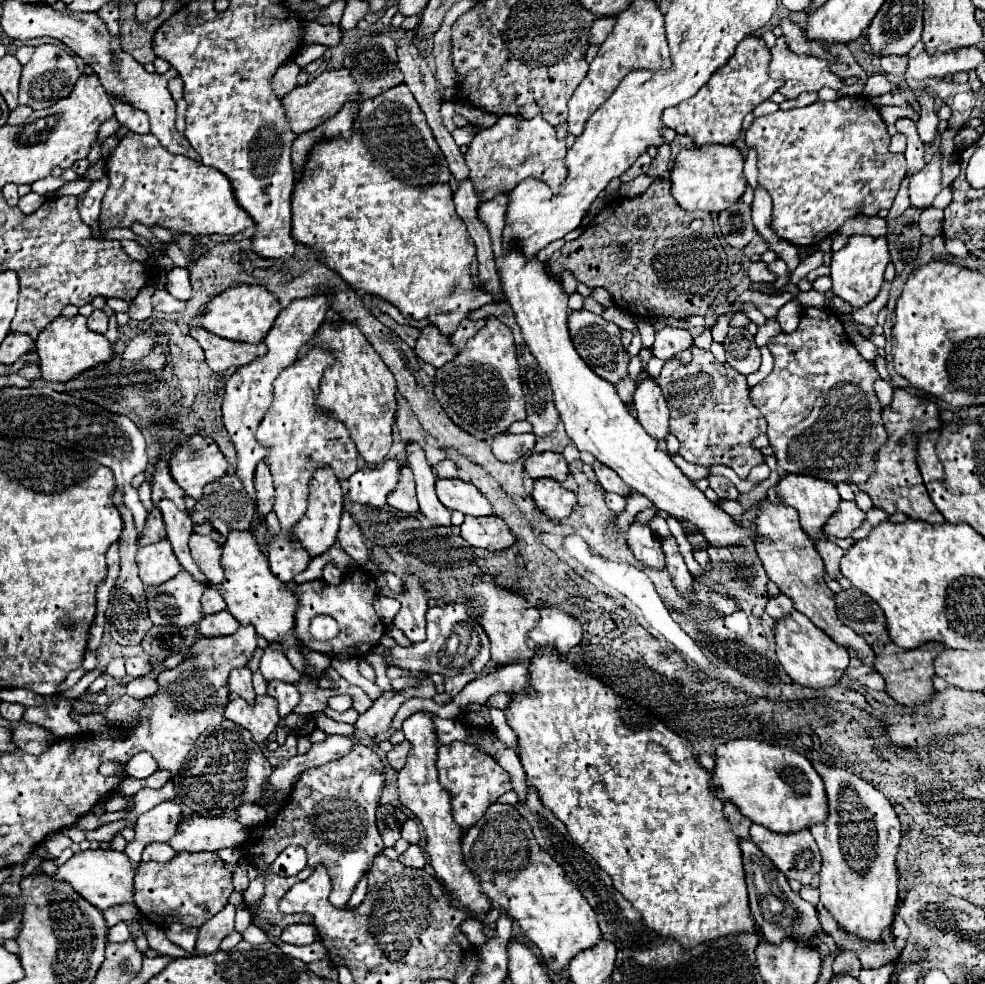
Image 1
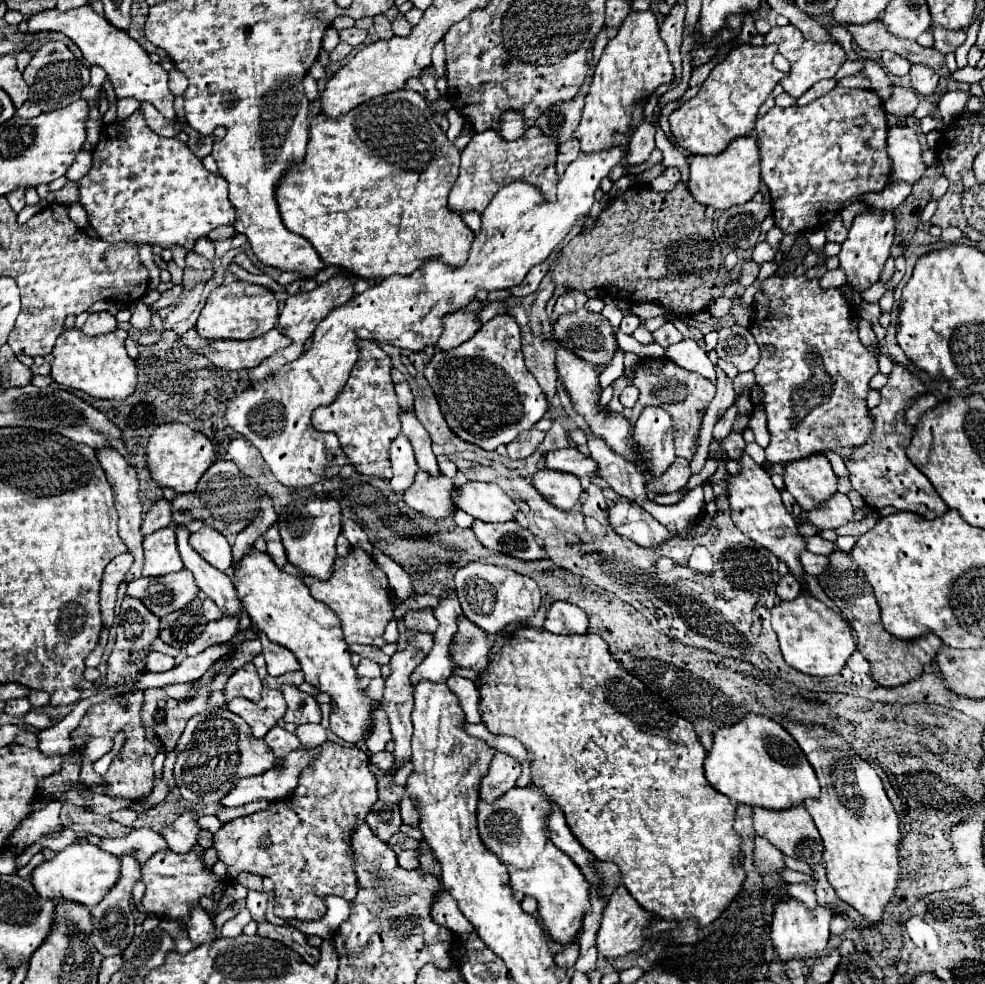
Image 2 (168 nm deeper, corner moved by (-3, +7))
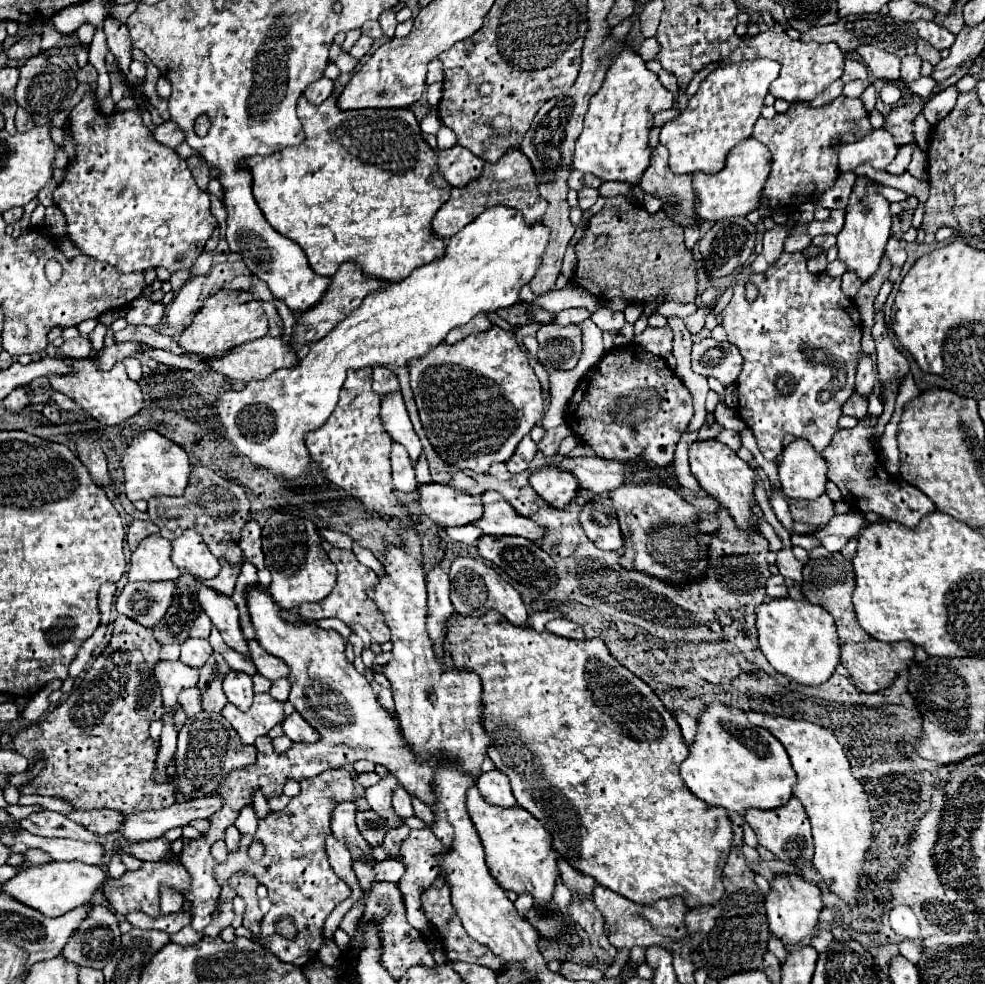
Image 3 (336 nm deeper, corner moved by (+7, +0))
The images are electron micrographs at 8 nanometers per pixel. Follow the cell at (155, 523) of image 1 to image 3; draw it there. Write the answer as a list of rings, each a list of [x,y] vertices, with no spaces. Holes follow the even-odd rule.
[[[133,521],[127,529],[127,547],[129,547],[129,551],[133,551],[139,545],[139,541],[143,541],[145,537],[149,537],[153,533],[159,533],[159,529],[151,521]]]

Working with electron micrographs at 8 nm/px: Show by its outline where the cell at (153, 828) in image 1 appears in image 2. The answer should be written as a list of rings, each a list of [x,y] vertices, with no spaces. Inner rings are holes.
[[[129,852],[121,856],[121,878],[113,886],[113,890],[103,898],[97,906],[91,908],[91,914],[95,918],[95,932],[93,932],[93,944],[103,956],[115,956],[121,954],[129,942],[133,940],[133,928],[135,928],[135,918],[133,918],[133,908],[131,908],[131,892],[137,880],[141,878],[141,864],[139,860]]]

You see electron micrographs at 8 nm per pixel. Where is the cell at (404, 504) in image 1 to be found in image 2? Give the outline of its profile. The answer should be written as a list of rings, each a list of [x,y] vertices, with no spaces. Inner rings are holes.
[[[423,470],[417,472],[413,484],[403,492],[403,500],[409,508],[431,518],[451,516],[455,504],[451,502],[451,490],[455,488],[453,480],[439,476],[431,478]]]

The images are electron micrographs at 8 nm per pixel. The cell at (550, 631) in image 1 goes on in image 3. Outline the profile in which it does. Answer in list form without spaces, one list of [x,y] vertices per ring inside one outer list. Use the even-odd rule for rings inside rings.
[[[553,619],[553,621],[549,621],[547,631],[557,633],[557,635],[567,637],[567,639],[585,639],[585,633],[583,633],[581,625],[573,623],[569,619]]]

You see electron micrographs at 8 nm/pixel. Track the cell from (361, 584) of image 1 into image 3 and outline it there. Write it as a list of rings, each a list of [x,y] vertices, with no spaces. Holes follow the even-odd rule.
[[[331,549],[329,551],[329,559],[335,563],[335,567],[337,567],[337,583],[335,583],[335,587],[333,587],[333,591],[329,593],[329,597],[325,597],[325,601],[321,601],[321,603],[305,603],[305,605],[301,605],[299,607],[299,615],[303,615],[305,619],[311,619],[311,621],[315,621],[315,619],[325,619],[325,617],[337,617],[337,619],[341,619],[343,623],[361,623],[361,625],[365,625],[367,629],[369,629],[369,633],[371,633],[371,637],[373,637],[373,641],[375,643],[385,643],[385,641],[389,641],[391,637],[389,637],[389,627],[387,627],[387,621],[385,621],[385,617],[383,617],[383,613],[377,609],[377,605],[367,597],[367,593],[365,593],[365,589],[371,585],[371,583],[377,583],[379,579],[377,579],[377,575],[369,569],[369,567],[365,567],[365,565],[361,565],[359,561],[357,561],[357,557],[353,555],[353,551],[351,549]]]

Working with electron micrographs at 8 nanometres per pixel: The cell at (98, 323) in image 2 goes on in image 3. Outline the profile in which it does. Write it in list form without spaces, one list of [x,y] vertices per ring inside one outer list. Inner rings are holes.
[[[75,337],[75,339],[69,339],[65,341],[59,349],[57,349],[57,357],[59,359],[77,359],[77,357],[89,357],[91,353],[91,343],[87,337]]]

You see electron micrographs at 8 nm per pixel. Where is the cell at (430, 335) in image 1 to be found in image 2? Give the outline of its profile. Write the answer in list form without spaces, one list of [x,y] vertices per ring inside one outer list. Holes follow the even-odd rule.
[[[475,312],[447,314],[443,318],[443,334],[437,340],[435,348],[437,350],[451,350],[451,348],[457,348],[459,344],[467,342],[479,330],[479,324],[475,322],[475,318],[477,318]]]

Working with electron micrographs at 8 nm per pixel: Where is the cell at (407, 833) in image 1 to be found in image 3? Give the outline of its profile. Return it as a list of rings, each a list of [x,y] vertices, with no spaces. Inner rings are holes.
[[[397,785],[395,789],[393,789],[393,809],[403,817],[403,819],[407,819],[407,817],[413,817],[413,807],[411,807],[411,795],[401,787],[401,785]]]

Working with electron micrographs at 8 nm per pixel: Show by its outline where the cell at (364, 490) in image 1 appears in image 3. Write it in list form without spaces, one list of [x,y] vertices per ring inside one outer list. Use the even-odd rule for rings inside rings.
[[[393,443],[391,449],[391,467],[393,467],[393,487],[397,491],[405,491],[411,493],[417,489],[417,479],[415,479],[415,469],[413,463],[405,451],[403,445]]]

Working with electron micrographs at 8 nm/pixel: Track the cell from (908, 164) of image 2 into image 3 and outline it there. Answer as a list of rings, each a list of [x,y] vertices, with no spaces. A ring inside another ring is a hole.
[[[873,129],[863,139],[843,145],[839,151],[839,171],[853,171],[857,165],[869,163],[875,169],[885,169],[897,155],[893,137],[885,129]]]

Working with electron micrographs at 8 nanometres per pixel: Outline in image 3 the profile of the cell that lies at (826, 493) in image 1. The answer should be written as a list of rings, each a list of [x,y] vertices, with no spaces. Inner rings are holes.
[[[805,439],[791,441],[781,453],[779,479],[793,499],[813,499],[825,493],[827,461]]]

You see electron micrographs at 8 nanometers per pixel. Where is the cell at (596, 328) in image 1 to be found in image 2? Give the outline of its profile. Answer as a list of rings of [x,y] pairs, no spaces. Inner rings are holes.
[[[585,308],[563,314],[553,324],[555,338],[559,336],[565,346],[579,358],[585,358],[593,366],[609,364],[617,352],[615,328],[597,312]]]

